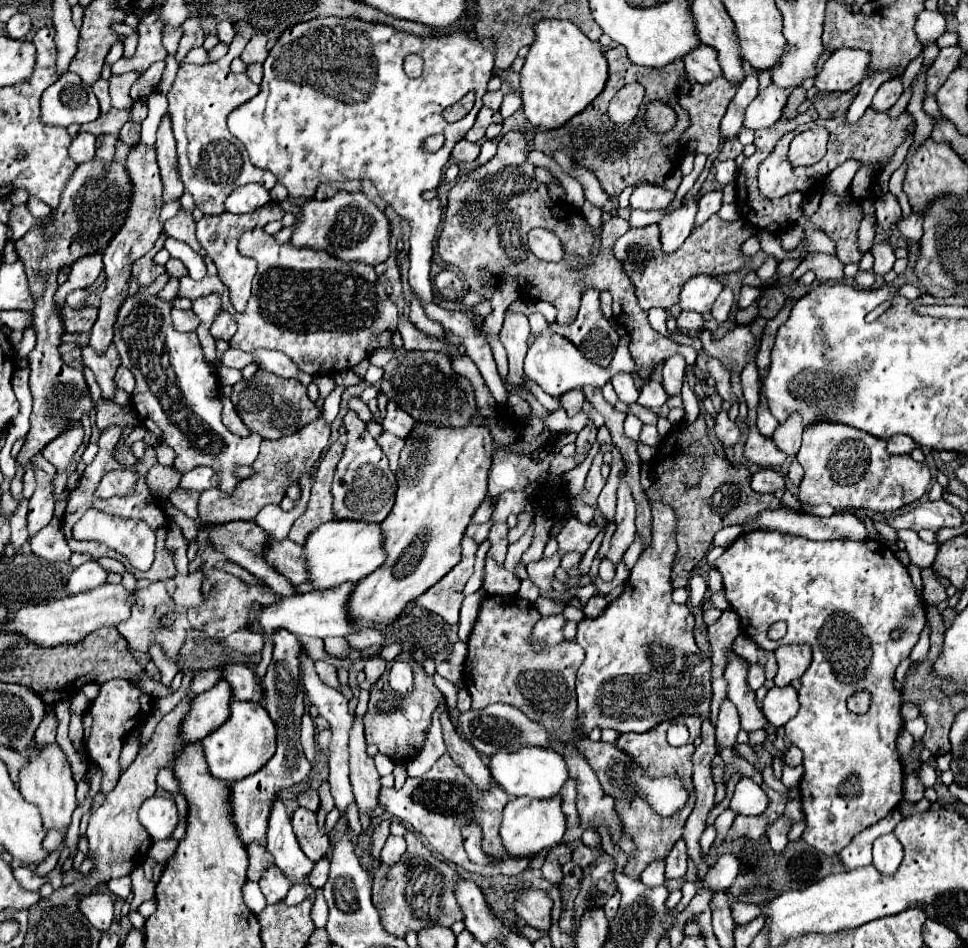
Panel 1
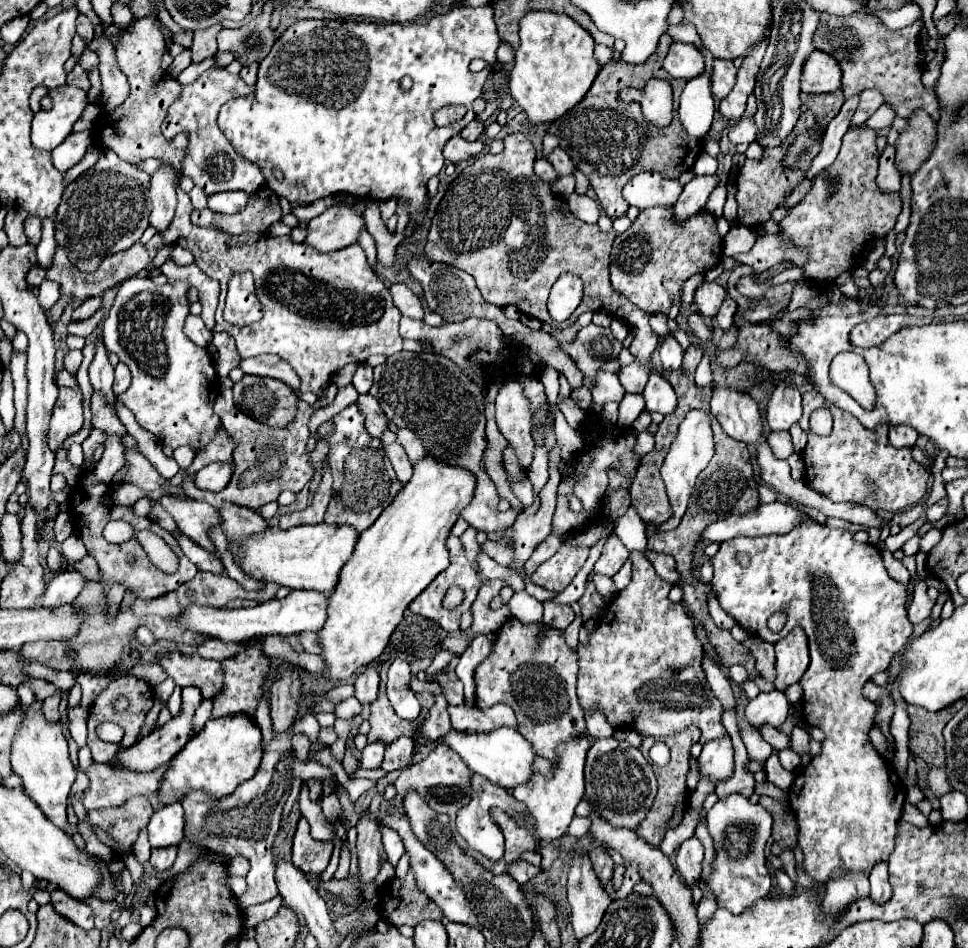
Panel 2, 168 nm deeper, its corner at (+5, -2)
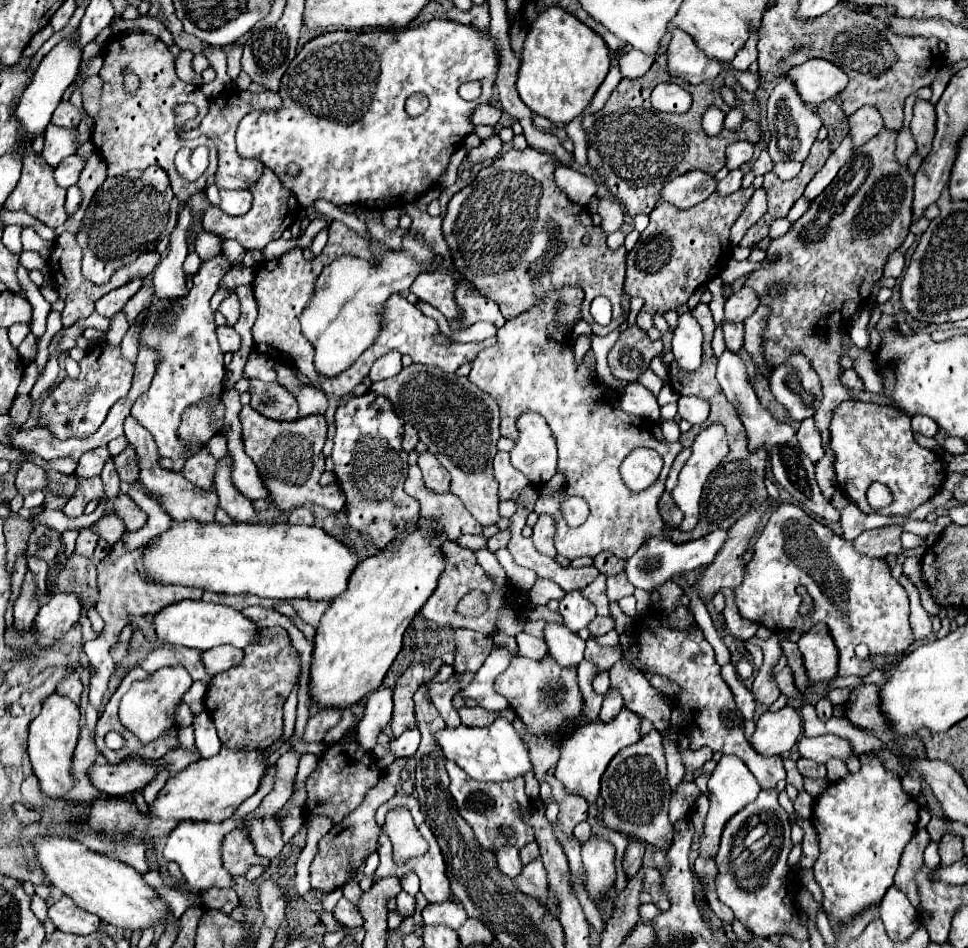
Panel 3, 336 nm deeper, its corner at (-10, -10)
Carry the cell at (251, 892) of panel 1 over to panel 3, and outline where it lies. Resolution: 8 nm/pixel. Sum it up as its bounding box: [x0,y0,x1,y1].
[163,764,277,894]

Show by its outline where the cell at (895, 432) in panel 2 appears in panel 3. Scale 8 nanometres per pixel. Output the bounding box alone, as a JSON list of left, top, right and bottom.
[911,416,937,436]

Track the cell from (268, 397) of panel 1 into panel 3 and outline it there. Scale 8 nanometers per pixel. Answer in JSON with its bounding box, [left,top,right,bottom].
[249,380,299,422]

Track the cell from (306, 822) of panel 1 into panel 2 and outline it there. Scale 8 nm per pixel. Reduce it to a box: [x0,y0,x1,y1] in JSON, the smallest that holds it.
[292,816,332,874]

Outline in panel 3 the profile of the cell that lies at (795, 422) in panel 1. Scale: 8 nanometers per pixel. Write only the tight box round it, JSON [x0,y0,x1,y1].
[771,354,821,422]

